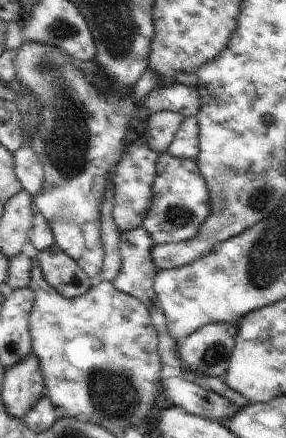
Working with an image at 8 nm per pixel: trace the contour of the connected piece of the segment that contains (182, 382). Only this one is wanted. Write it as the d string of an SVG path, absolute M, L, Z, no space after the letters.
M170 377L161 381L164 397L172 406L178 406L189 414L211 422L231 418L242 407L226 398L206 391L186 377Z

